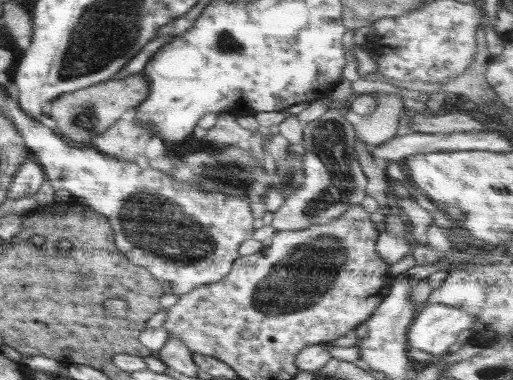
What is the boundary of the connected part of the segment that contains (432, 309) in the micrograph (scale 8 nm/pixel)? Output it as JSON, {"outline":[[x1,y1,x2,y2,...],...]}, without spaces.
{"outline":[[424,304,407,331,408,347,424,350,435,361,456,343,459,333,468,331,474,316,445,304]]}

